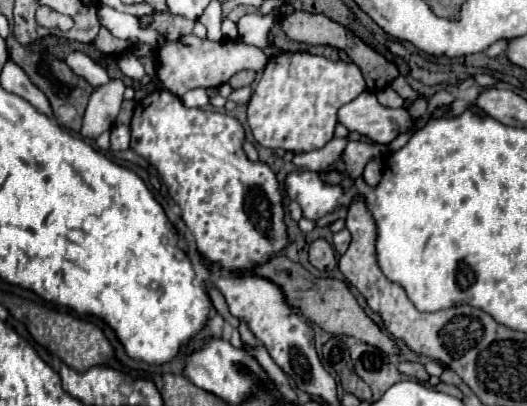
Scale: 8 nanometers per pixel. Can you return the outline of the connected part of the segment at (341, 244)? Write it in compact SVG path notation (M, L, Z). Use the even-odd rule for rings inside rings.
M343 228L337 234L333 234L333 246L335 246L335 250L339 254L343 254L347 250L347 246L349 246L349 240L351 240L351 236L349 236L349 230L347 228Z

